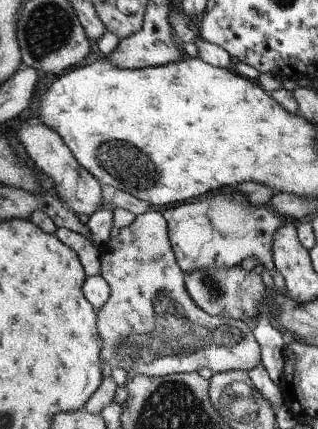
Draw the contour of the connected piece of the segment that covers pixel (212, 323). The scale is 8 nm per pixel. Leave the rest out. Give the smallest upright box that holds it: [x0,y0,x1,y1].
[97,208,262,376]

